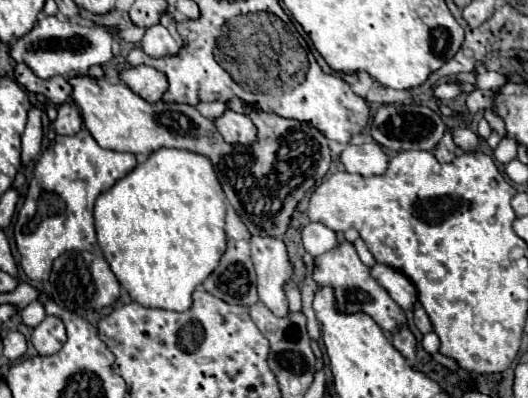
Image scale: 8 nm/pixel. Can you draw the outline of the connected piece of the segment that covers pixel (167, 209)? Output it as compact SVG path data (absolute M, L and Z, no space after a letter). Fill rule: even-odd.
M159 149L159 151L151 153L143 165L137 165L129 175L119 179L109 191L101 193L101 197L95 203L97 241L99 241L99 247L101 247L107 263L111 265L111 271L115 273L119 283L129 291L133 301L137 301L143 307L159 307L159 309L169 309L169 311L179 311L181 313L181 311L187 311L193 305L193 297L191 297L193 291L213 273L213 269L221 261L221 255L225 253L225 247L227 247L225 229L223 229L223 225L225 225L225 211L227 211L225 195L223 195L223 189L219 187L219 181L215 177L213 165L211 165L211 161L207 157L191 153L191 151L185 151L185 149Z

